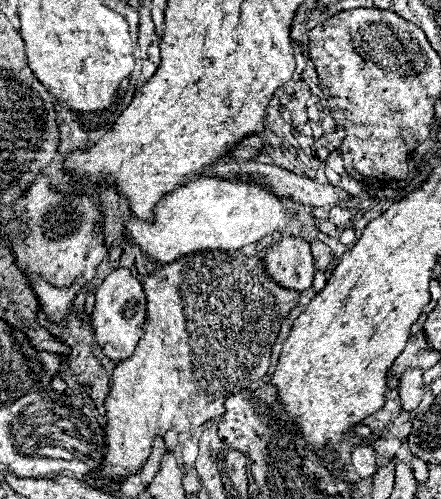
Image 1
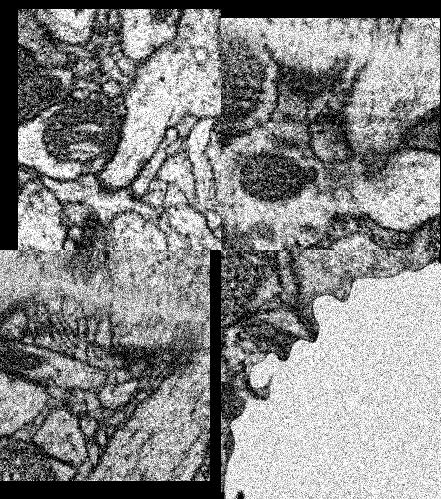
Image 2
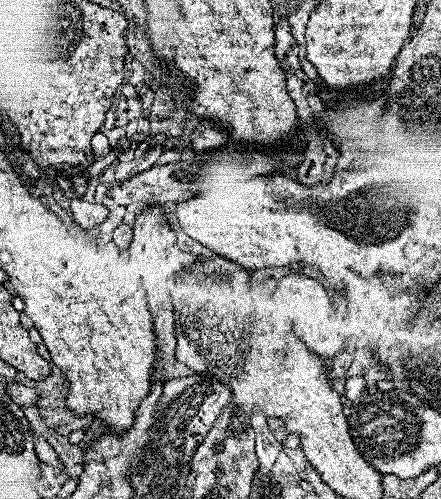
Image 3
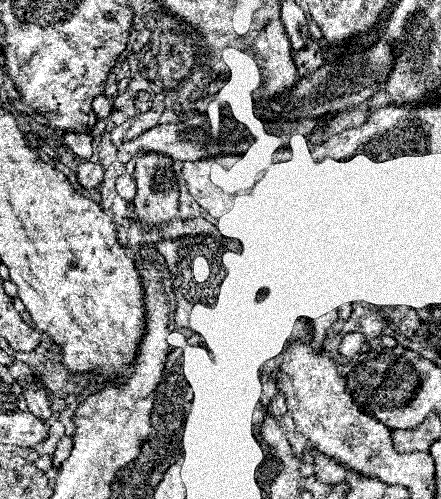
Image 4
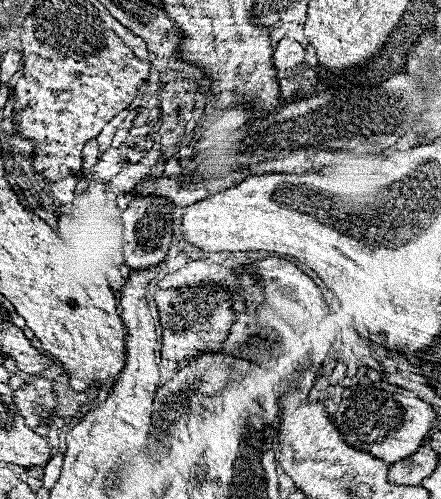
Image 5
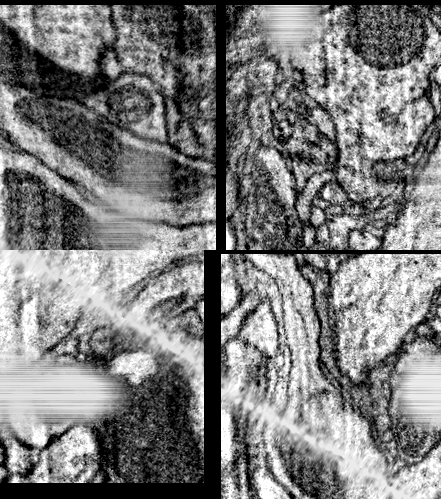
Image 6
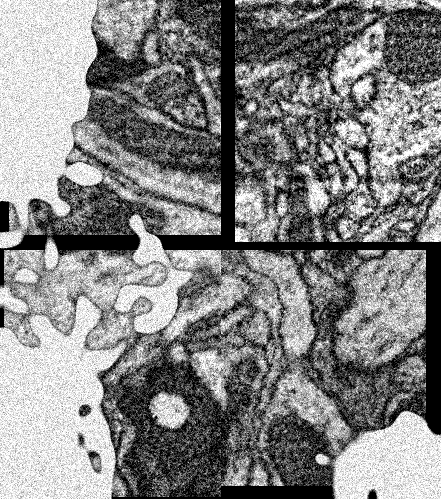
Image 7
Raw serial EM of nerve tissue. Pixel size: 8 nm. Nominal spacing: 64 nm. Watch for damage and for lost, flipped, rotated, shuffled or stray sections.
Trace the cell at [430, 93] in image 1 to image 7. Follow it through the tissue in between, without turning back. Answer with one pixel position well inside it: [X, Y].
[419, 61]

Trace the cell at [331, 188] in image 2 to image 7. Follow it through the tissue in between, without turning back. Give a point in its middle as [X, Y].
[81, 273]

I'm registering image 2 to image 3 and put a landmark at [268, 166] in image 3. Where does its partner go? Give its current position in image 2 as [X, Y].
[384, 135]

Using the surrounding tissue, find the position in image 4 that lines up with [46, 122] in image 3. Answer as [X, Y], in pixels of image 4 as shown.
[46, 88]

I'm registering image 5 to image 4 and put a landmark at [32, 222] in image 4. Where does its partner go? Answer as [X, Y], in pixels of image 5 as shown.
[24, 268]

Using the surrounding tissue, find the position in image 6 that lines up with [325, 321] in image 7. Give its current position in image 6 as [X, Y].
[326, 313]

